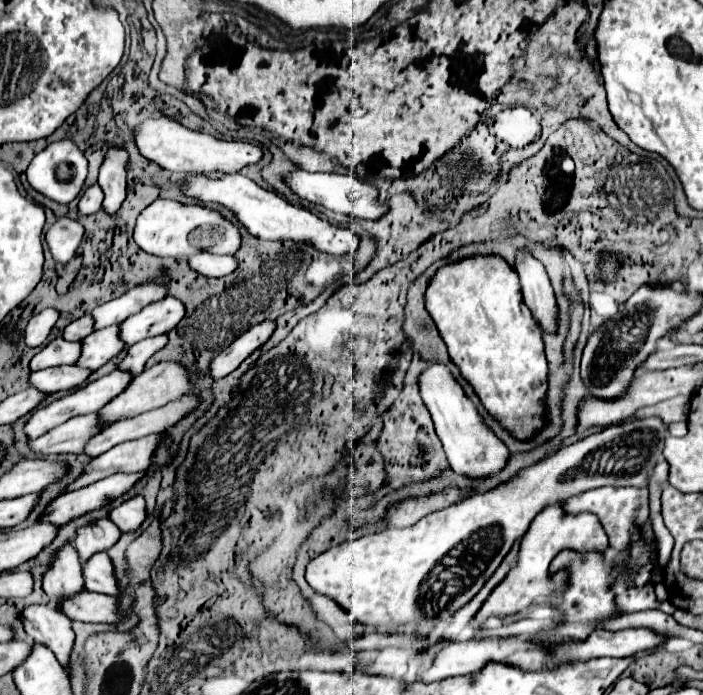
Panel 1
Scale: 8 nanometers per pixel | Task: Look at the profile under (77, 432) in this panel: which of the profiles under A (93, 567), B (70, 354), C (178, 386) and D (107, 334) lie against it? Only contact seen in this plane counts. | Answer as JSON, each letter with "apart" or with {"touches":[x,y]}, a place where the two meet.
{"A":"apart","B":"apart","C":{"touches":[102,419]},"D":"apart"}

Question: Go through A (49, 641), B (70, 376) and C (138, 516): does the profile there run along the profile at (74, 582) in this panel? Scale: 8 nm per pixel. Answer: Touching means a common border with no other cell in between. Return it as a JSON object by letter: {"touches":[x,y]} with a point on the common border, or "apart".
{"A":{"touches":[54,607]},"B":"apart","C":"apart"}

